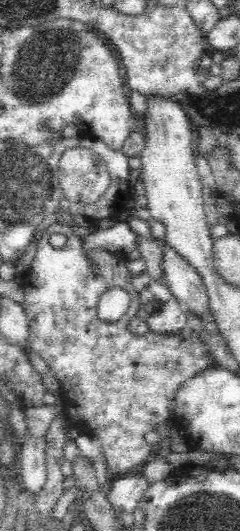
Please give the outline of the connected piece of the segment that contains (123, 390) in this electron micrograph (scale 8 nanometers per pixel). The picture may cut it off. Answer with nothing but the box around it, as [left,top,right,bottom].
[19,224,213,474]

